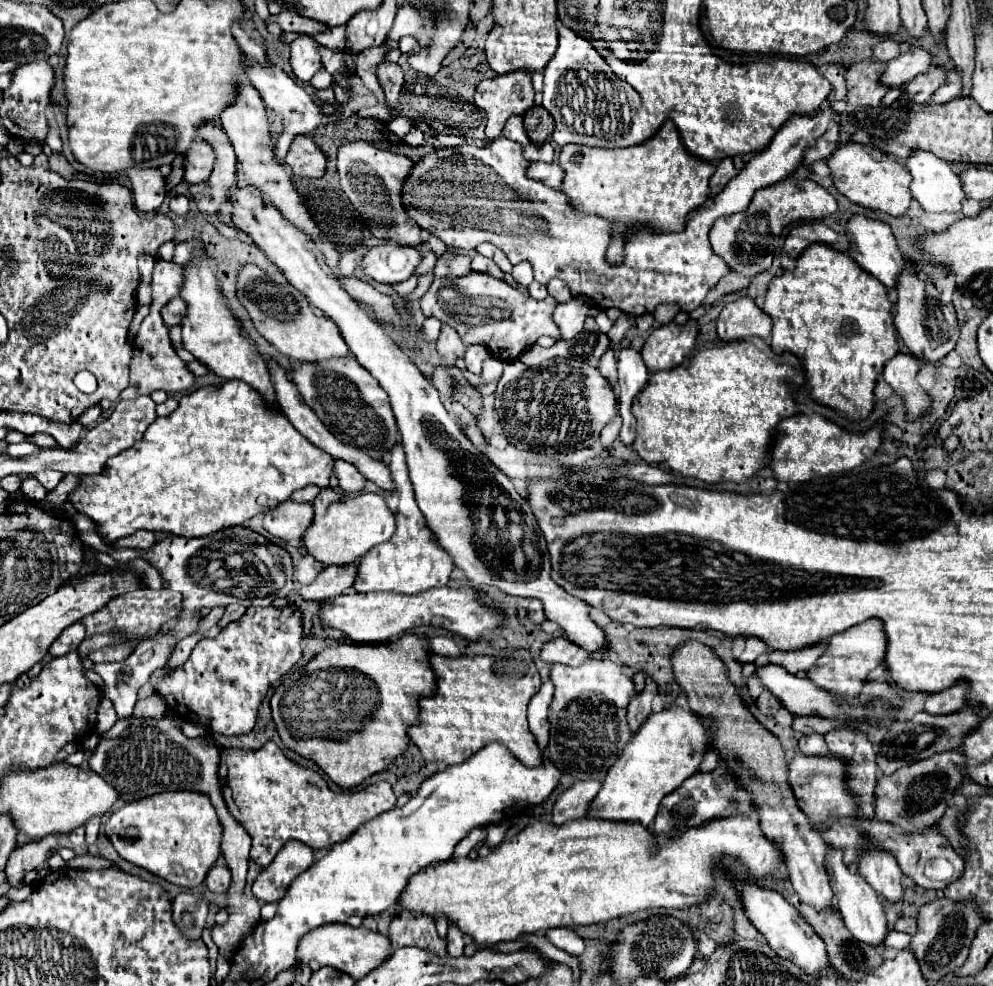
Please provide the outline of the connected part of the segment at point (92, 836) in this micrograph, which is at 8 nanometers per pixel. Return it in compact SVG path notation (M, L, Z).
M101 817L89 819L89 825L85 825L85 833L87 833L87 845L95 843L99 837L99 825L101 825Z

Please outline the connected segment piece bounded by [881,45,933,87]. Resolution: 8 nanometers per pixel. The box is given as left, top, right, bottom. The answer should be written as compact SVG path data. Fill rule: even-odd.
M911 47L909 51L901 53L893 61L889 61L887 69L881 75L881 83L887 83L891 87L899 87L907 81L911 81L915 75L925 73L931 67L931 51L925 47Z

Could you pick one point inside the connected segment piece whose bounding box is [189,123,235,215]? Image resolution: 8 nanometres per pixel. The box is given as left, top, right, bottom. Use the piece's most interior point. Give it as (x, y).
(209, 196)

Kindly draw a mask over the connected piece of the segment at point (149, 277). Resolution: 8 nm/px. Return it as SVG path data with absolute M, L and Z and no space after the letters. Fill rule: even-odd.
M141 255L139 257L139 273L141 273L141 281L151 285L153 283L153 265L155 261L151 261L149 255Z

